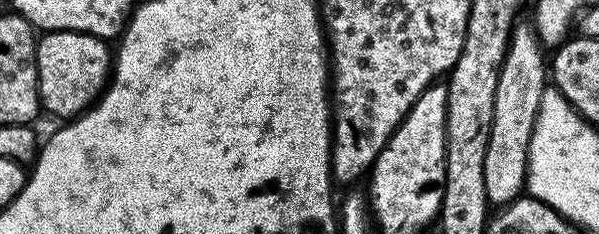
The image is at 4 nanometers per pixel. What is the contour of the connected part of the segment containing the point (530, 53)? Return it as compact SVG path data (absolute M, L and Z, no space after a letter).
M520 23L512 30L506 59L498 75L498 91L494 91L494 123L490 127L490 143L486 147L486 195L492 207L503 207L515 201L526 189L528 176L528 144L538 119L538 107L546 88L546 53L531 24Z

